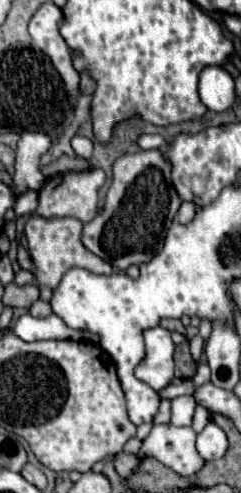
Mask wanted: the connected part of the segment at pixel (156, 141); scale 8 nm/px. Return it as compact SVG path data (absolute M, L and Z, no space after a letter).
M141 134L141 136L137 138L137 146L139 146L141 150L153 150L153 148L163 148L163 146L167 146L167 140L165 140L163 136L159 136L159 134Z

